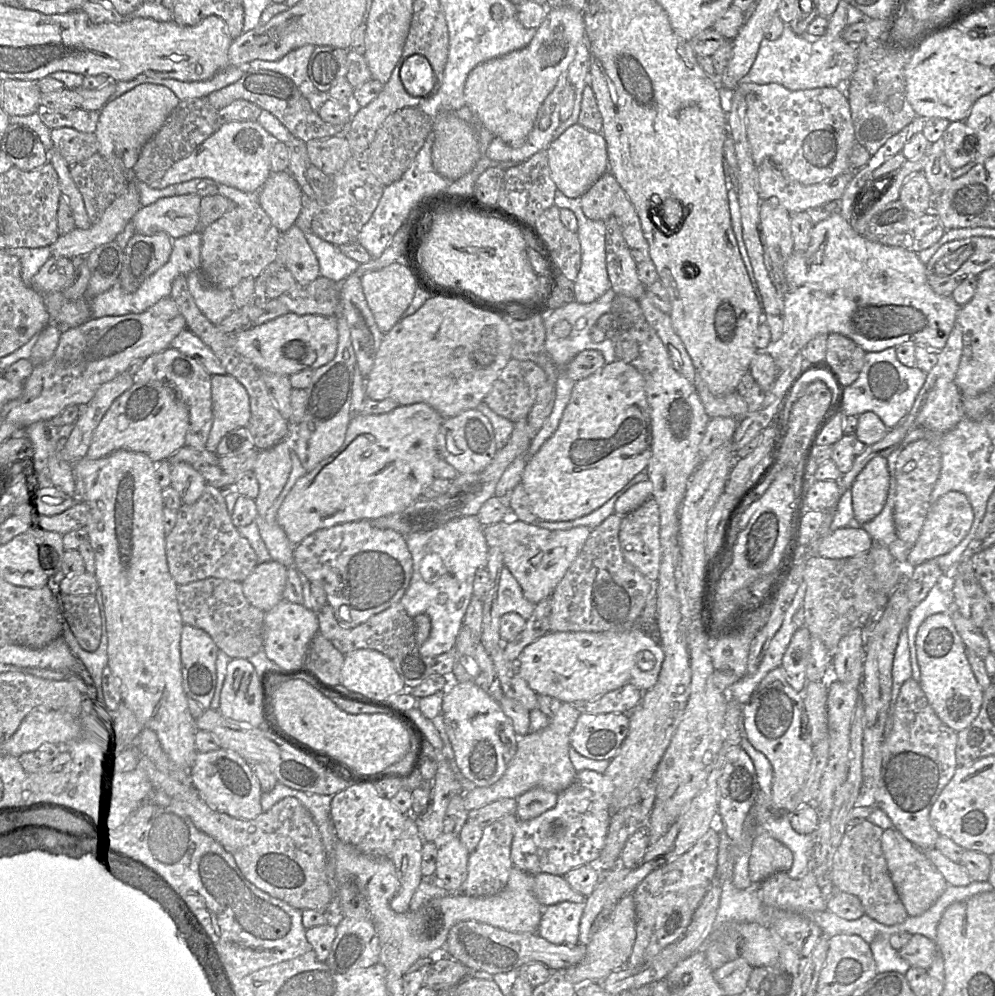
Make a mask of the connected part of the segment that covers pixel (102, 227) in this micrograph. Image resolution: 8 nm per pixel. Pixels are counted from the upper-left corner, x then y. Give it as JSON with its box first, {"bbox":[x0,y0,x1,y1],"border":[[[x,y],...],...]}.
{"bbox":[49,181,140,257],"border":[[[128,181],[123,193],[105,210],[98,222],[88,229],[75,228],[65,235],[60,235],[49,246],[51,257],[86,257],[97,247],[113,242],[140,207],[138,190]]]}

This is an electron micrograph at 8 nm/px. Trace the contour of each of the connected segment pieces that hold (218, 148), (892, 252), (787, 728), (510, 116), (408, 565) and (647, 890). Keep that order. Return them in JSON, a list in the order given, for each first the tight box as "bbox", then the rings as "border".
[{"bbox":[156,121,277,192],"border":[[[257,121],[226,123],[189,156],[176,162],[156,183],[156,189],[192,179],[211,179],[243,192],[260,191],[271,174],[270,157],[276,142],[277,140]]]},{"bbox":[775,211,961,373],"border":[[[839,211],[831,214],[827,219],[814,224],[811,229],[810,237],[808,248],[805,251],[794,251],[784,266],[787,291],[784,295],[783,334],[779,340],[779,356],[775,359],[778,373],[786,369],[794,356],[799,353],[810,340],[819,334],[841,334],[853,340],[865,352],[879,352],[886,348],[896,347],[907,342],[912,342],[915,345],[924,345],[936,352],[944,348],[949,334],[956,324],[957,312],[961,306],[956,303],[952,296],[939,295],[931,288],[926,276],[926,264],[919,259],[916,252],[900,247],[883,245],[866,239],[853,230],[849,221],[847,222]]]},{"bbox":[742,666,812,810],"border":[[[782,666],[769,671],[762,679],[748,702],[742,706],[742,716],[747,739],[756,750],[767,757],[772,766],[772,805],[777,810],[785,810],[788,802],[805,782],[812,759],[812,745],[806,734],[807,716],[804,712],[802,695],[786,681]]]},{"bbox":[464,7,584,148],"border":[[[567,7],[548,9],[546,17],[525,48],[482,62],[470,71],[464,85],[465,105],[495,137],[501,138],[512,148],[520,148],[533,129],[540,107],[556,86],[559,77],[573,62],[577,46],[584,40],[582,12]]]},{"bbox":[293,520,413,629],"border":[[[359,520],[359,521],[353,521],[353,522],[347,522],[347,523],[342,523],[342,524],[338,524],[335,526],[332,526],[330,528],[324,528],[324,529],[319,529],[315,532],[313,532],[312,534],[310,534],[309,536],[307,536],[306,538],[304,538],[298,545],[294,546],[294,550],[293,550],[293,566],[297,569],[297,571],[300,573],[301,575],[301,583],[302,583],[302,578],[303,579],[308,579],[312,582],[316,582],[319,585],[321,585],[323,587],[323,589],[326,592],[327,595],[327,604],[329,604],[334,611],[334,615],[335,618],[337,620],[337,622],[339,623],[339,625],[342,628],[345,629],[353,629],[355,627],[357,627],[358,625],[366,622],[369,618],[371,618],[372,616],[390,608],[391,606],[393,606],[394,604],[398,603],[400,601],[400,599],[402,598],[402,596],[404,595],[404,593],[406,592],[407,588],[409,587],[410,581],[411,581],[411,577],[412,577],[412,573],[413,573],[413,561],[412,561],[412,557],[411,557],[411,553],[407,547],[406,541],[405,541],[405,536],[401,535],[400,533],[391,530],[391,529],[378,529],[375,528],[374,526],[372,526],[371,522],[369,520]]]},{"bbox":[626,828,719,966],"border":[[[710,828],[698,842],[676,859],[650,872],[633,891],[636,937],[626,966],[648,964],[667,945],[686,932],[717,870],[719,834]]]}]

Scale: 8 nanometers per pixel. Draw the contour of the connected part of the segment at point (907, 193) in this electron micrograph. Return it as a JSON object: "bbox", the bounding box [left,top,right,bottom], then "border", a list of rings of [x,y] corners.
{"bbox":[898,171,933,215],"border":[[[923,171],[909,176],[900,189],[898,200],[916,215],[923,215],[933,204],[933,193]]]}

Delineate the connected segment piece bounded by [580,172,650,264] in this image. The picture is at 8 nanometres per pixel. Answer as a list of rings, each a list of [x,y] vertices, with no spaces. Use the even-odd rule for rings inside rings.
[[[610,172],[604,173],[580,197],[580,205],[583,213],[590,220],[606,221],[610,217],[615,217],[621,227],[623,238],[634,261],[638,264],[642,261],[650,260],[649,246],[643,236],[639,217],[625,192]]]

